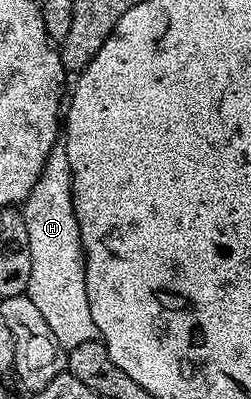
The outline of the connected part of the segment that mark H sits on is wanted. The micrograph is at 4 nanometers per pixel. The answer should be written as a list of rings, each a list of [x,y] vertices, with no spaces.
[[[64,143],[53,145],[31,194],[23,201],[23,215],[31,254],[31,278],[27,289],[31,302],[35,302],[39,314],[43,314],[55,338],[59,338],[62,349],[98,339],[95,318],[91,316],[91,306],[87,302],[85,251],[81,245],[79,222],[75,218],[73,175]]]

